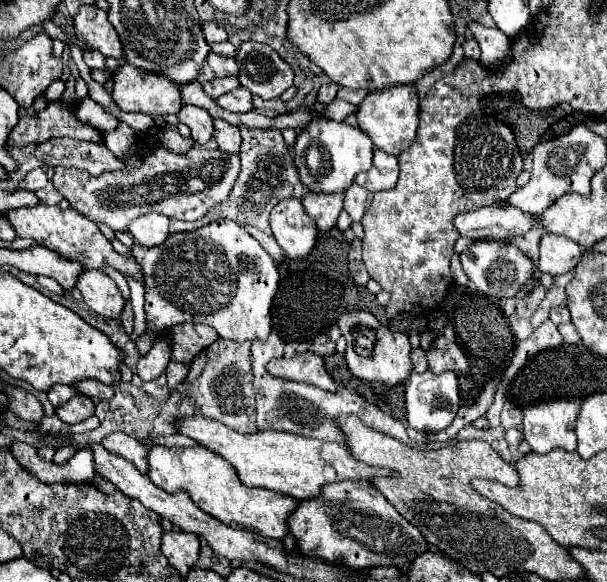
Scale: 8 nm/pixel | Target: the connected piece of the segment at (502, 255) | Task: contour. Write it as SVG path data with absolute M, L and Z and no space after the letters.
M480 240L480 242L470 244L470 248L466 248L460 254L460 262L462 262L462 270L466 272L470 282L480 292L484 292L486 296L492 296L492 298L514 298L520 292L520 288L536 272L534 262L514 244L492 244L492 240Z

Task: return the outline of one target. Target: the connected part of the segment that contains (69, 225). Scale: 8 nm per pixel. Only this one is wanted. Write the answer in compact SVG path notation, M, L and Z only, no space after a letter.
M36 204L36 206L24 206L24 208L14 208L14 210L8 210L4 214L10 224L14 226L16 234L20 238L32 238L36 240L38 244L58 252L60 256L68 258L68 260L80 260L86 268L96 268L100 270L102 268L102 262L114 266L116 270L120 270L122 274L132 274L134 278L142 280L140 276L140 266L136 264L134 258L128 258L128 256L120 256L118 252L112 250L112 244L104 238L104 234L98 230L96 222L88 220L86 216L82 216L80 212L76 212L74 208L68 208L68 210L62 210L60 206L46 206L46 204Z

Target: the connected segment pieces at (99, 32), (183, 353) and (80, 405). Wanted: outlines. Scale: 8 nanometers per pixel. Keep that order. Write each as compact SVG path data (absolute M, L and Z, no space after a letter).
M80 6L78 16L74 18L76 38L82 40L88 48L102 52L104 56L122 58L122 42L114 26L108 22L108 14L98 6Z
M180 324L176 328L168 328L168 336L174 346L174 362L192 362L200 350L206 350L218 340L214 328L208 328L206 324Z
M76 394L68 402L56 406L56 416L66 424L76 424L94 414L94 402L88 396Z

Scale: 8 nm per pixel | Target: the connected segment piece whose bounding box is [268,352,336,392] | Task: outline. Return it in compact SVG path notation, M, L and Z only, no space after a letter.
M312 352L294 354L292 358L284 358L284 356L274 358L268 364L268 372L272 372L272 376L280 376L280 378L288 378L288 380L310 382L328 392L336 390L332 376L324 368L324 360Z

